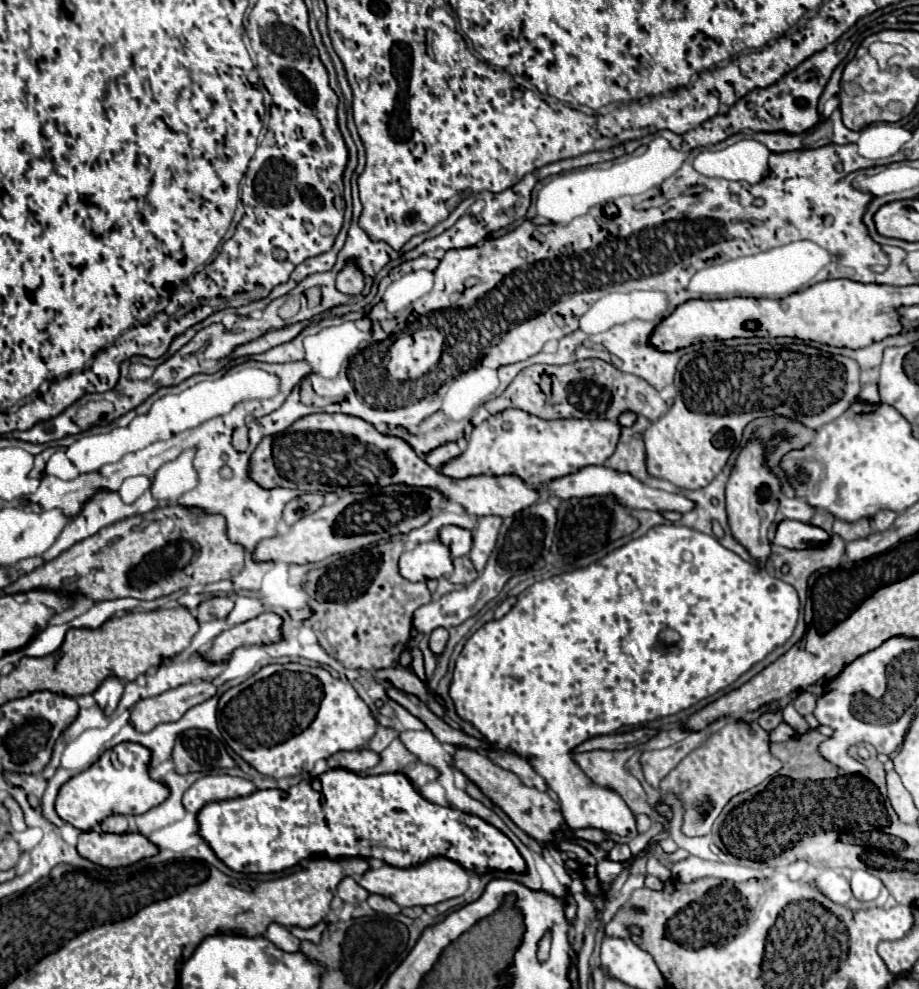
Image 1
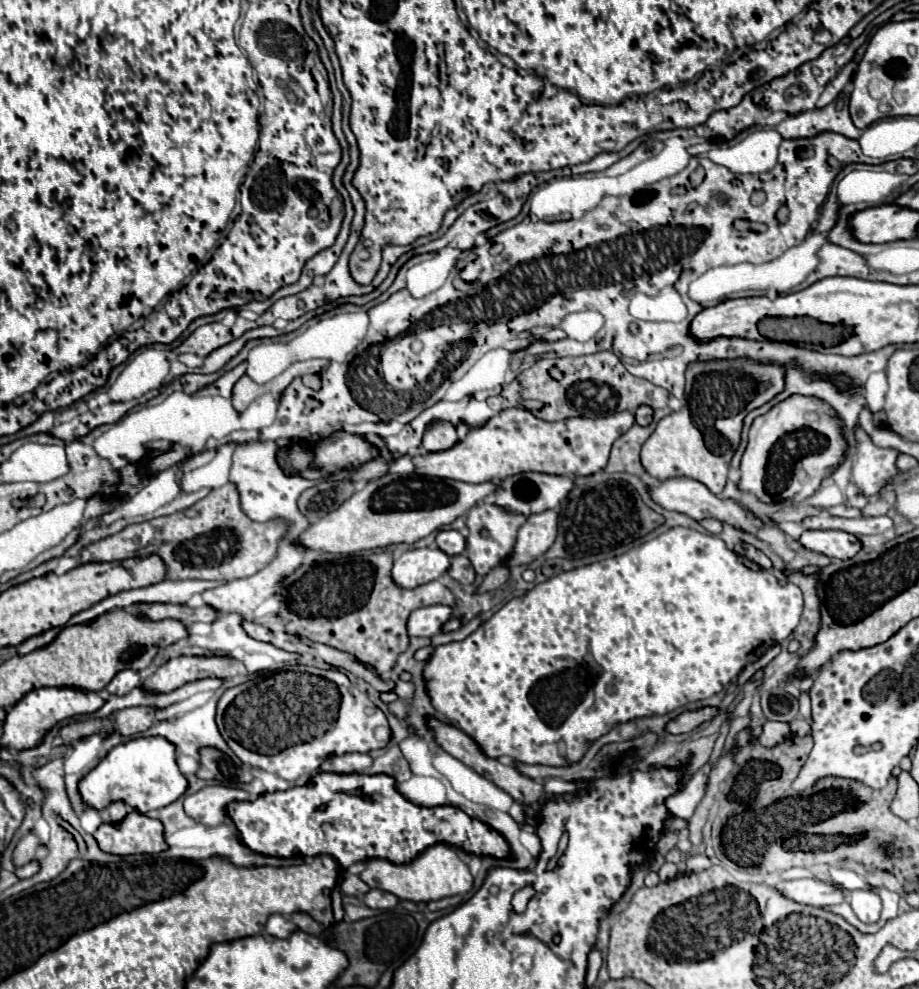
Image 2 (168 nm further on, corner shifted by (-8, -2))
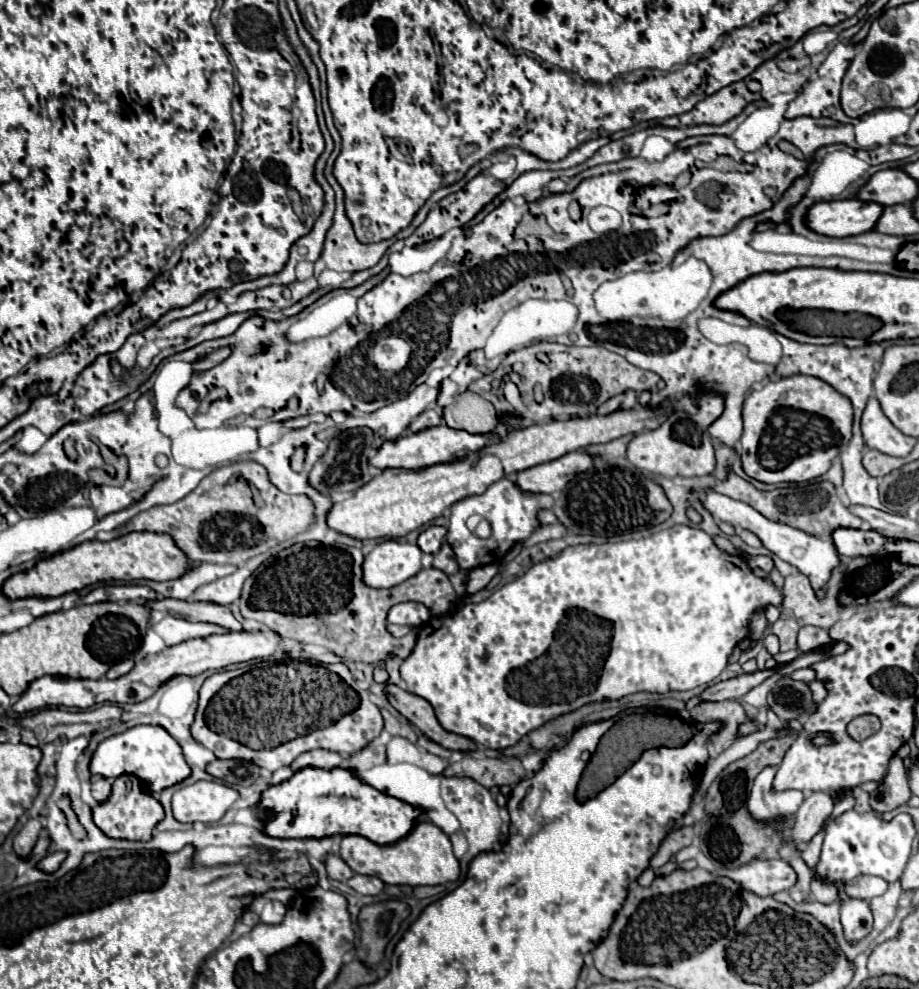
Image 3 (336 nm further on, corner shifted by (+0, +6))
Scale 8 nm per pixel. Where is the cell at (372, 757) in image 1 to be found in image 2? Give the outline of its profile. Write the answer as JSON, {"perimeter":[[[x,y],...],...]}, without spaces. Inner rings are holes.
{"perimeter":[[[346,753],[346,755],[328,757],[320,765],[320,771],[330,771],[330,773],[362,773],[370,765],[372,765],[372,757],[368,753]]]}

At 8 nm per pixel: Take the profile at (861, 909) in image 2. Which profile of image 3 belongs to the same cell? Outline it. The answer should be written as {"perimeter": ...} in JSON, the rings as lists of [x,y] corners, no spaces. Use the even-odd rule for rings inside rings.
{"perimeter":[[[848,899],[840,909],[840,923],[844,937],[850,943],[862,941],[872,931],[872,911],[864,899]]]}

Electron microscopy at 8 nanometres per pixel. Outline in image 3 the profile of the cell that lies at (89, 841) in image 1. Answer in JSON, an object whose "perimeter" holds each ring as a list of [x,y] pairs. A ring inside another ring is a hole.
{"perimeter":[[[120,775],[116,777],[114,785],[112,785],[112,795],[104,801],[104,803],[98,803],[94,809],[94,823],[108,835],[108,837],[114,837],[114,839],[136,839],[136,841],[148,841],[148,837],[152,837],[152,829],[164,819],[164,809],[162,805],[142,787],[140,779],[134,777],[134,775]]]}

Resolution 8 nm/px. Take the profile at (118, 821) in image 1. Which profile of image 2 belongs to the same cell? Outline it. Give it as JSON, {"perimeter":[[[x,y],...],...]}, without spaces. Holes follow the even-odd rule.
{"perimeter":[[[116,801],[116,803],[108,805],[108,809],[102,809],[102,811],[100,811],[100,817],[102,817],[104,823],[116,825],[116,823],[120,823],[120,821],[128,815],[128,811],[130,811],[128,805],[124,805],[122,801]]]}

